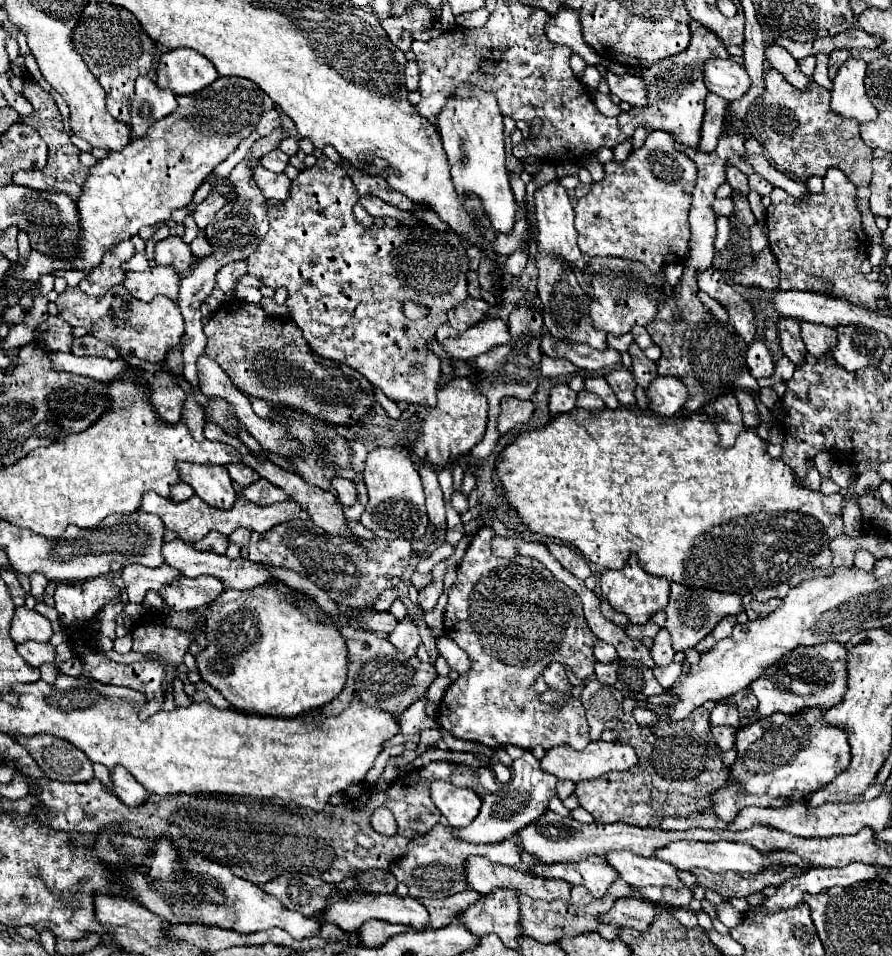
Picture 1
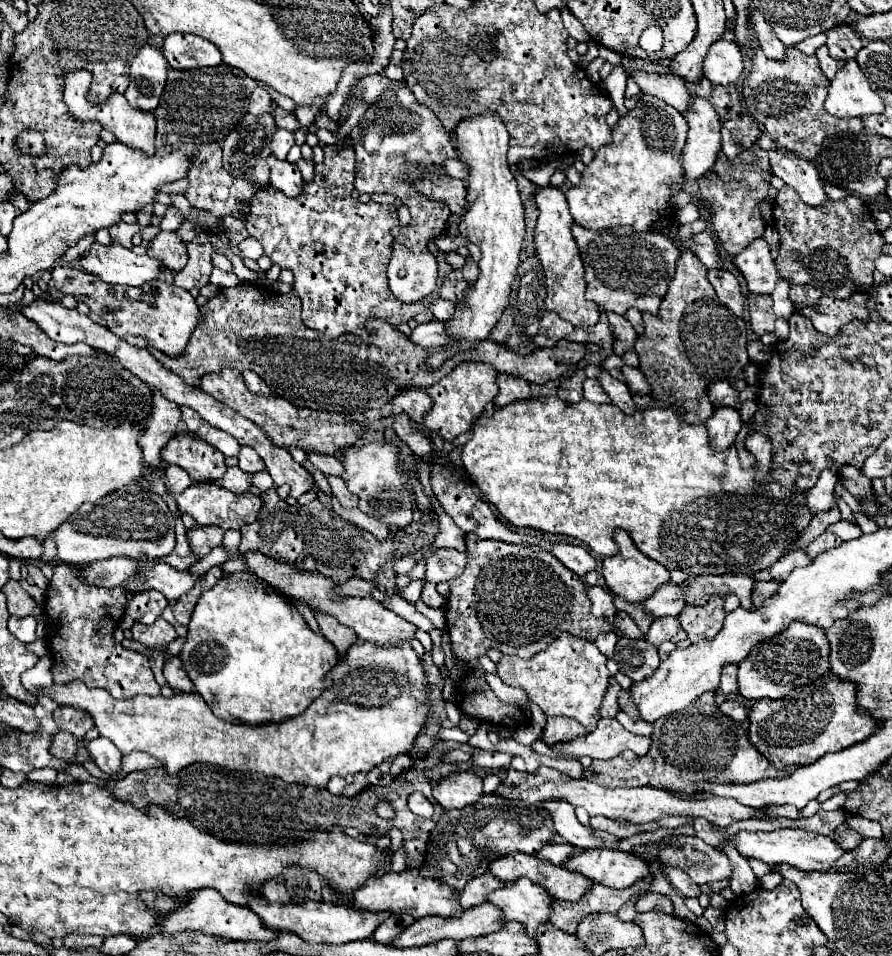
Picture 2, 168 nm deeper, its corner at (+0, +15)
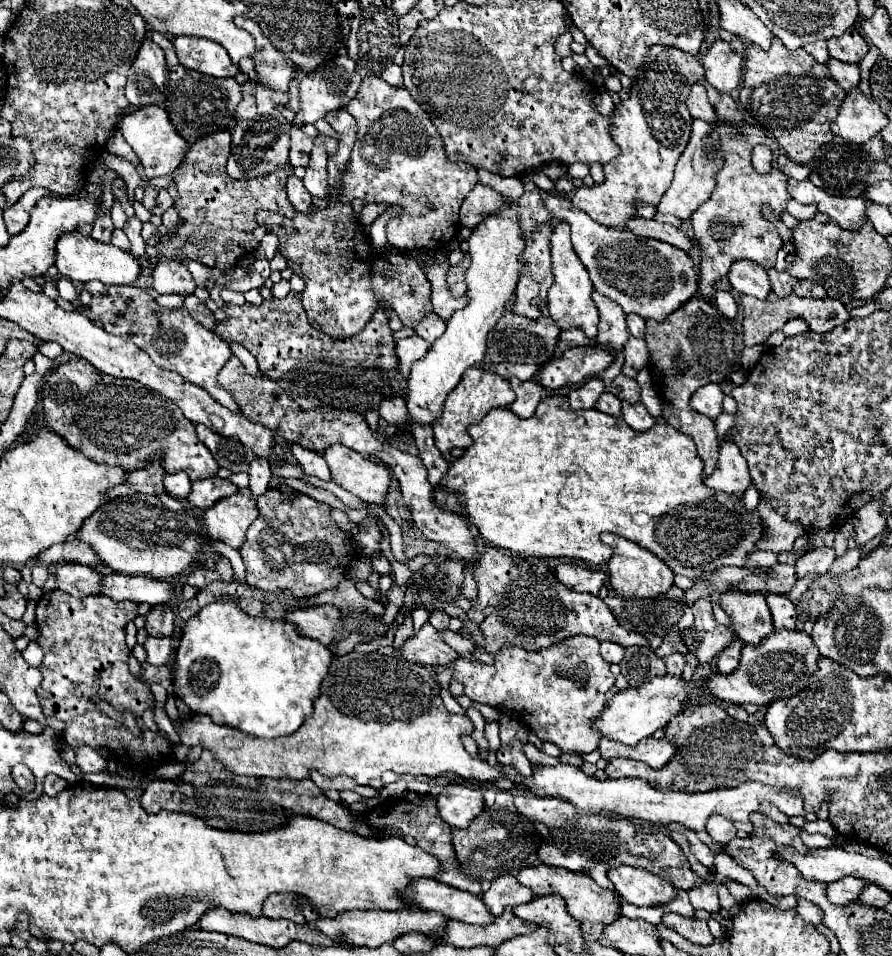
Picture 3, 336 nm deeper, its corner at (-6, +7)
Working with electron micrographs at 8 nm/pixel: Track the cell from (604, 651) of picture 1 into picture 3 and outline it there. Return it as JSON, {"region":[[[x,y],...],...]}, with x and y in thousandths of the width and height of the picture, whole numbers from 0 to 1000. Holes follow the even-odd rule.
{"region":[[[674,672],[674,688],[683,695],[694,695],[698,688],[701,678],[689,672]]]}

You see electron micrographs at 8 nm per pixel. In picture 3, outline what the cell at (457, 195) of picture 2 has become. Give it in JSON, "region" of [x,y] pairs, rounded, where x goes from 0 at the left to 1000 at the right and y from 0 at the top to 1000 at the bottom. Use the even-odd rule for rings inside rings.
{"region":[[[535,192],[524,205],[517,215],[517,236],[533,238],[537,232],[544,230],[544,226],[564,220],[566,207],[557,203],[555,199]]]}

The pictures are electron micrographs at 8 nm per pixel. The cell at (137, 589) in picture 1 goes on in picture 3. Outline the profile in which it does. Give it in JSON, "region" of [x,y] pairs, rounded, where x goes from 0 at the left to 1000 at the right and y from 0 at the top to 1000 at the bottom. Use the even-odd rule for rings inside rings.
{"region":[[[71,590],[62,598],[66,617],[84,623],[84,626],[98,626],[113,621],[115,613],[115,598],[111,598],[104,592],[93,590]]]}

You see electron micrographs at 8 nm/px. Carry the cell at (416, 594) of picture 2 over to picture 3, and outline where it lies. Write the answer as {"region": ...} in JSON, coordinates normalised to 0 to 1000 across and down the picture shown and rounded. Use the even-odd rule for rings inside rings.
{"region":[[[467,636],[462,639],[463,646],[463,663],[466,663],[472,656],[480,650],[481,641],[475,636]]]}

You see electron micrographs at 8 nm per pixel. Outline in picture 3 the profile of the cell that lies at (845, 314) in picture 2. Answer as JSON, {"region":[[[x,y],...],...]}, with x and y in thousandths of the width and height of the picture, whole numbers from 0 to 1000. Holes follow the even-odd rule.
{"region":[[[862,308],[860,314],[846,314],[844,310],[833,310],[831,318],[833,318],[833,326],[835,326],[835,335],[833,335],[835,362],[849,362],[849,360],[860,358],[860,354],[867,347],[876,345],[882,335],[890,333],[901,334],[907,339],[907,343],[918,347],[918,349],[925,349],[925,347],[934,345],[936,341],[941,341],[954,333],[952,324],[941,314],[934,314],[934,312],[916,314],[916,312],[898,312],[891,308],[880,312],[871,312],[871,308]]]}

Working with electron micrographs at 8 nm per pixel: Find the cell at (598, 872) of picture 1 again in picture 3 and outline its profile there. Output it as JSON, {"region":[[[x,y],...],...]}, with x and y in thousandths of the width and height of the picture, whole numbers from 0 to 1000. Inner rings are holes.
{"region":[[[692,906],[680,912],[692,933],[712,948],[743,946],[757,939],[757,929],[741,916],[712,906]]]}

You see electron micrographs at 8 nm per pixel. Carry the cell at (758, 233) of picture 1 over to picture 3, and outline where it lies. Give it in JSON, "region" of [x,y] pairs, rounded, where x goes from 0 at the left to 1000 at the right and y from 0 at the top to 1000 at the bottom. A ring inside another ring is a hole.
{"region":[[[826,272],[815,287],[820,299],[831,308],[842,308],[851,314],[858,314],[864,305],[864,295],[860,282],[842,272]]]}

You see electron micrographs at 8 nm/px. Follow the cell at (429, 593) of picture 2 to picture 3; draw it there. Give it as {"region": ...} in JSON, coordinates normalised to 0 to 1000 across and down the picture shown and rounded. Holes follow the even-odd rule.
{"region":[[[487,639],[482,642],[480,650],[489,659],[502,659],[503,658],[504,644],[498,639]]]}

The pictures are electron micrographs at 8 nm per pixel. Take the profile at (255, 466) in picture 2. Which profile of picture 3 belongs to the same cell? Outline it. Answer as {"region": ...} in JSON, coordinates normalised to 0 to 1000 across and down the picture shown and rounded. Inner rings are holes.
{"region":[[[286,479],[281,485],[279,485],[279,513],[284,515],[284,519],[293,519],[293,515],[299,515],[302,510],[302,502],[304,502],[304,485],[295,479]]]}

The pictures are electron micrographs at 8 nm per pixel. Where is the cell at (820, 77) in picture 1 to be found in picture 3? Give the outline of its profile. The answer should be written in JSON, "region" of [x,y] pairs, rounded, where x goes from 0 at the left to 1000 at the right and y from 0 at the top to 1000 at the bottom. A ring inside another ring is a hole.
{"region":[[[929,61],[927,67],[932,84],[936,84],[945,94],[954,94],[956,90],[963,88],[963,71],[961,67],[945,67],[936,61]]]}

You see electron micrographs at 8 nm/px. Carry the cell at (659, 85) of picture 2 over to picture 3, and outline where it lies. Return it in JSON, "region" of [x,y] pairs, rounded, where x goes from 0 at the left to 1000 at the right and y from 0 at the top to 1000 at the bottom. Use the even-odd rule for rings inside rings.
{"region":[[[775,88],[775,96],[768,105],[777,123],[786,123],[790,128],[802,128],[802,117],[793,105],[793,96],[786,88]]]}

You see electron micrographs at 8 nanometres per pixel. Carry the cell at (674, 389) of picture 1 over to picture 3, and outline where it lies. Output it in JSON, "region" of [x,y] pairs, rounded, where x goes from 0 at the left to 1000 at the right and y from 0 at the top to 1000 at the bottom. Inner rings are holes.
{"region":[[[694,391],[687,402],[685,402],[685,410],[694,416],[694,418],[703,418],[707,423],[716,421],[716,414],[719,414],[719,406],[714,402],[714,397],[710,395],[703,395],[698,391]]]}

